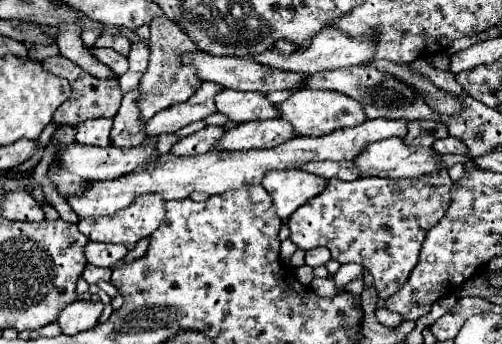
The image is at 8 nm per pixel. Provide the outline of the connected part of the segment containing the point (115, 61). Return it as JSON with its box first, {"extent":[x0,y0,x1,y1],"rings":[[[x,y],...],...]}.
{"extent":[92,48,128,78],"rings":[[[92,48],[92,54],[94,54],[94,58],[96,60],[100,60],[102,64],[106,64],[114,74],[116,74],[116,78],[120,78],[126,70],[128,70],[128,60],[126,60],[126,56],[122,56],[122,54],[118,54],[116,50],[108,50],[108,48],[100,48],[100,50],[94,50]]]}

